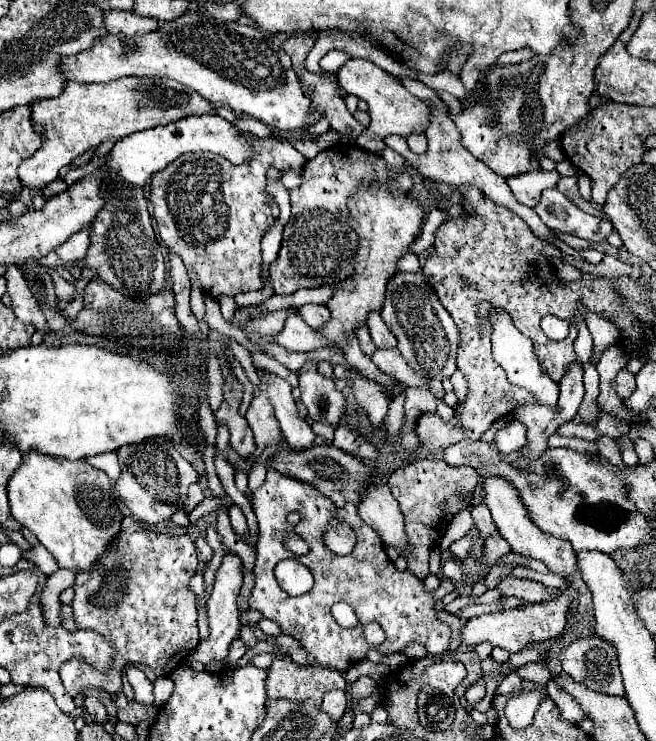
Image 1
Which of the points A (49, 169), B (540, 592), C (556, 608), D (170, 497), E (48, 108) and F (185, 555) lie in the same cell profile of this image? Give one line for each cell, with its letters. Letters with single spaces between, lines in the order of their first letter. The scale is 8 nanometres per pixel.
A E
B
C
D
F

